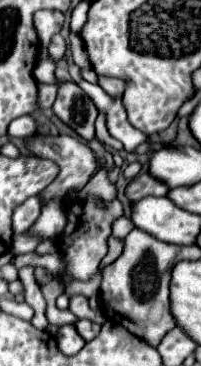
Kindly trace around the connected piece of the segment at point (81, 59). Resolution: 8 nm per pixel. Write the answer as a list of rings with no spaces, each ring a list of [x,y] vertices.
[[[70,33],[70,37],[68,37],[68,49],[70,49],[72,59],[74,59],[76,65],[86,67],[86,69],[92,67],[90,61],[88,61],[88,55],[86,55],[86,51],[84,51],[84,45],[82,45],[82,41],[80,41],[80,37],[78,37],[76,33]]]

